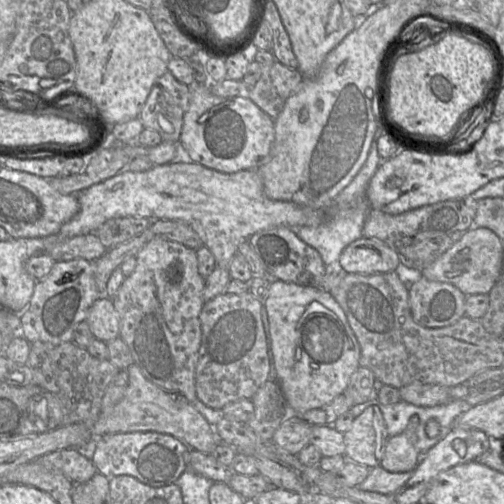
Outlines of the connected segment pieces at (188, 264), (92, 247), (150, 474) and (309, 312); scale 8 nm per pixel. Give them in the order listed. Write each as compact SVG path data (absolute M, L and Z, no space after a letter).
M155 237L136 256L134 272L124 279L112 298L119 314L119 337L127 344L135 363L148 380L167 393L192 403L197 399L195 371L202 337L200 313L204 306L205 283L198 270L196 250L178 242Z
M95 233L75 236L55 245L47 252L56 262L83 258L95 261L107 252Z
M158 432L115 433L100 437L92 458L98 472L106 477L130 475L140 482L163 487L176 484L188 470L186 454L191 450L186 444L169 434Z
M271 280L264 305L280 386L292 414L321 408L343 394L359 367L360 347L344 311L332 295L315 286Z

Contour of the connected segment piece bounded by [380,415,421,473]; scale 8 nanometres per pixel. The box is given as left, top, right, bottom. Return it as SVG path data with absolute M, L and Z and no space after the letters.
M414 415L410 418L407 428L402 434L388 439L380 462L383 469L393 473L414 471L421 459L420 453L413 446L418 425L419 418Z

